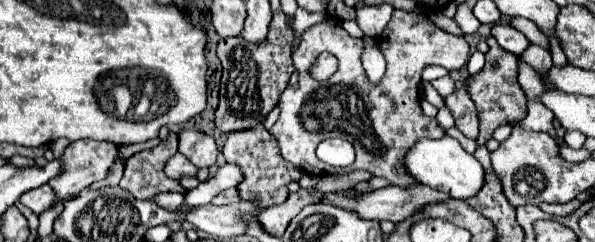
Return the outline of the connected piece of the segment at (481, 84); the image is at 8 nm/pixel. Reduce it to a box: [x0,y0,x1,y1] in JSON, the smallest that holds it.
[464,36,526,144]

